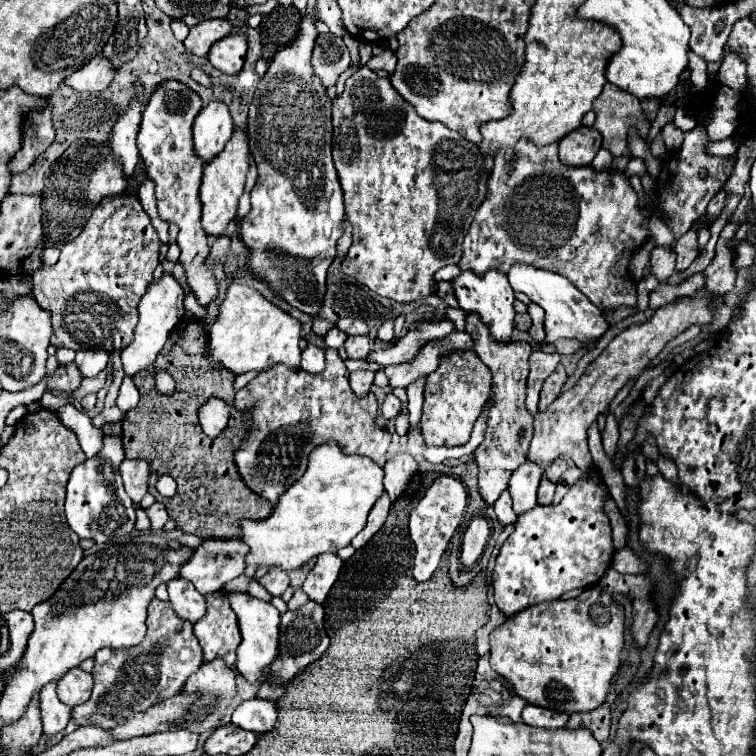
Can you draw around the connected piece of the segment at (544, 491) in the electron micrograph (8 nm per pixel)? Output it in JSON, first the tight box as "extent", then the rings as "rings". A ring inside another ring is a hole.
{"extent":[538,477,554,505],"rings":[[[544,477],[540,483],[540,489],[538,489],[538,505],[550,505],[552,497],[554,497],[554,483],[550,483]]]}

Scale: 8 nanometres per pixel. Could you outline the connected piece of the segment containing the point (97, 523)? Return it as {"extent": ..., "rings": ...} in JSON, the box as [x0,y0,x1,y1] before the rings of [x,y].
{"extent":[66,441,136,543],"rings":[[[106,441],[106,447],[84,463],[76,465],[70,473],[66,485],[66,519],[70,529],[80,539],[92,539],[96,543],[108,543],[114,537],[130,535],[136,523],[136,507],[128,493],[124,491],[120,479],[120,463],[124,459],[122,443],[120,441]]]}

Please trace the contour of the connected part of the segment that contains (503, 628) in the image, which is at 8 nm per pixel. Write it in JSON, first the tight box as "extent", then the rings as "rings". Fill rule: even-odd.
{"extent":[490,589,624,713],"rings":[[[592,589],[588,591],[584,597],[580,599],[556,599],[552,603],[540,603],[540,605],[532,605],[532,607],[526,607],[524,611],[520,613],[514,613],[510,617],[506,617],[506,621],[496,627],[492,633],[490,633],[490,665],[496,673],[500,673],[502,677],[506,677],[516,693],[526,699],[528,703],[532,705],[540,705],[540,707],[548,707],[548,709],[554,709],[554,711],[566,711],[566,713],[576,713],[576,711],[592,711],[596,707],[600,707],[606,699],[606,693],[610,689],[610,683],[612,683],[612,677],[616,675],[618,671],[618,665],[620,665],[620,651],[624,647],[624,607],[612,599],[608,593],[604,591],[598,591],[598,589]]]}

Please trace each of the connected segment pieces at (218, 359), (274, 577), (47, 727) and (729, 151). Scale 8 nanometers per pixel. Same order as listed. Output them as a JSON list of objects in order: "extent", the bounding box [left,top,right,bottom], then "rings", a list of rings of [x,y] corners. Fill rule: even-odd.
[{"extent":[208,283,302,375],"rings":[[[232,283],[228,285],[226,299],[218,307],[218,317],[208,333],[212,347],[212,365],[226,367],[228,371],[240,375],[246,371],[266,369],[276,363],[284,363],[288,367],[300,367],[300,329],[302,323],[280,309],[276,303],[268,301],[260,291]]]},{"extent":[258,567,290,595],"rings":[[[270,567],[268,573],[264,577],[260,577],[258,581],[270,595],[282,595],[290,585],[290,579],[288,579],[286,571],[280,569],[280,567]]]},{"extent":[38,683,70,735],"rings":[[[48,683],[38,693],[40,699],[40,717],[44,723],[44,735],[56,735],[66,729],[70,721],[70,707],[60,703],[56,697],[56,683]]]},{"extent":[707,137,738,157],"rings":[[[729,137],[720,142],[710,143],[707,147],[707,151],[710,155],[719,157],[728,157],[737,152],[738,146],[734,139]]]}]

